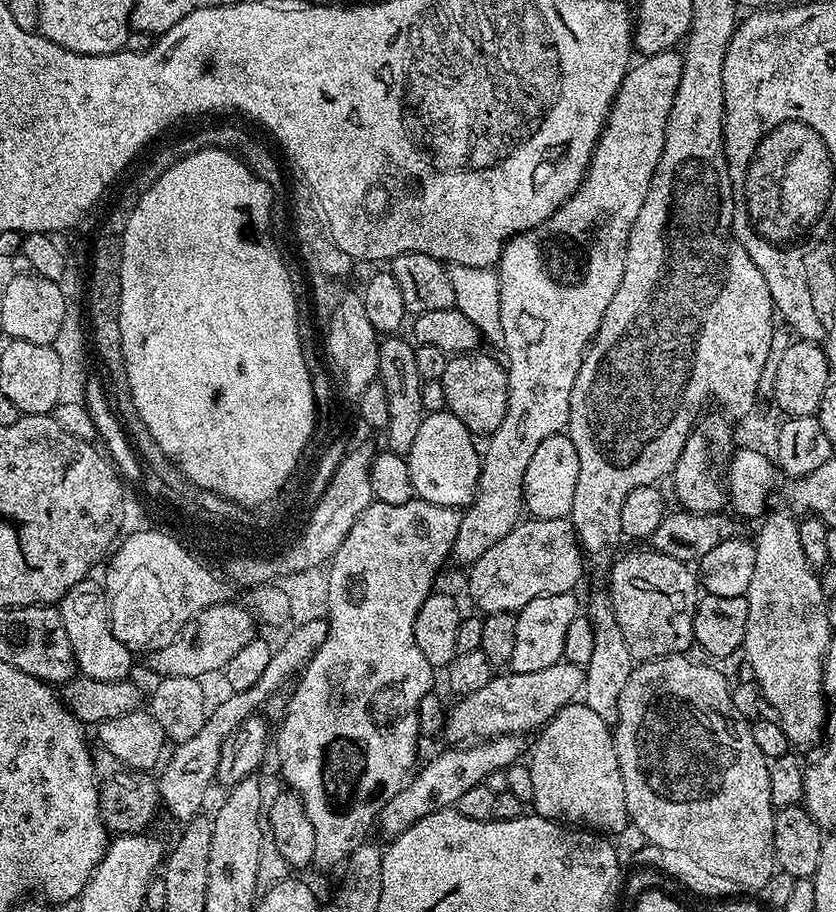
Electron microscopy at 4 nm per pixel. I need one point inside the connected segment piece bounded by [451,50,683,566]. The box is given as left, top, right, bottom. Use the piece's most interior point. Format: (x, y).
(556, 280)

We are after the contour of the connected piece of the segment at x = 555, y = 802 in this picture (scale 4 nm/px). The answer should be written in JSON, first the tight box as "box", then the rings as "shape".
{"box":[528,702,630,834],"shape":[[[573,702],[539,729],[537,736],[540,737],[532,748],[532,760],[528,764],[534,782],[530,804],[536,807],[533,808],[535,815],[597,834],[621,832],[630,821],[610,725],[602,722],[583,702]]]}

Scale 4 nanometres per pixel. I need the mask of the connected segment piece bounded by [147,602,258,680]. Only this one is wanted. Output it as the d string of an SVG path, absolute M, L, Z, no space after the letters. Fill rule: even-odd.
M227 602L210 605L188 620L176 640L156 650L147 657L148 664L157 672L157 677L192 678L200 680L211 672L223 673L224 667L246 646L257 639L258 620L243 603Z

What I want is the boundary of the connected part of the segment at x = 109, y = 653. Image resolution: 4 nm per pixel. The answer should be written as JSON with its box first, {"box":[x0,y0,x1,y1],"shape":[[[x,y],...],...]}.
{"box":[58,578,134,682],"shape":[[[89,578],[78,582],[60,601],[58,607],[62,625],[66,628],[76,667],[79,675],[88,676],[91,680],[114,682],[127,680],[132,668],[134,652],[116,639],[111,629],[111,614],[108,608],[108,596],[105,587],[99,579]]]}

